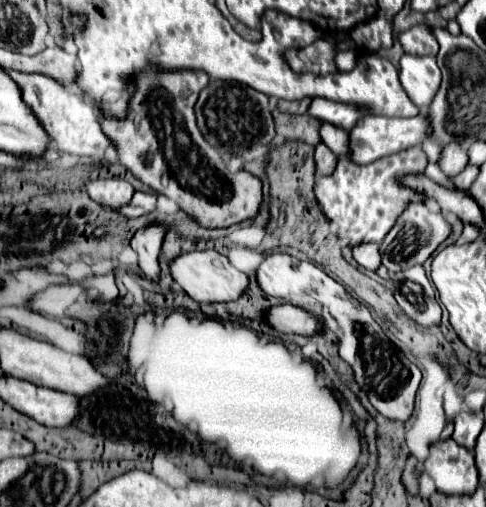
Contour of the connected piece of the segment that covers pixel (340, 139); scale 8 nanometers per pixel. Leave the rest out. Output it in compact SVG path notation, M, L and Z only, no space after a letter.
M321 124L319 126L319 136L321 136L321 142L337 156L345 154L345 148L347 148L347 132L345 130L339 130L339 128L333 128L331 124Z

